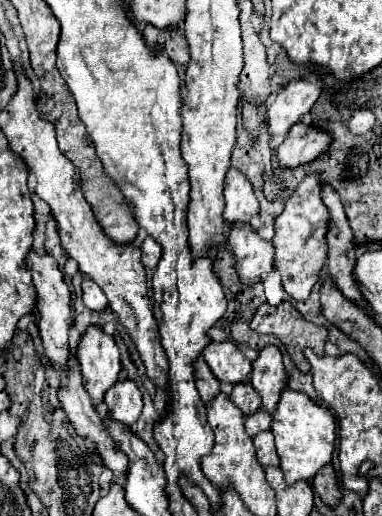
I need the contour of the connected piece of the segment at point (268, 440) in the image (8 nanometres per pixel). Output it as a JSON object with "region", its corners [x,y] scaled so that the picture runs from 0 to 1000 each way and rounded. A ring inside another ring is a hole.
{"region":[[[707,833],[681,837],[675,845],[665,845],[665,864],[670,864],[670,880],[675,880],[675,895],[686,903],[728,903],[733,888],[723,880],[723,864],[717,864],[717,845]]]}

